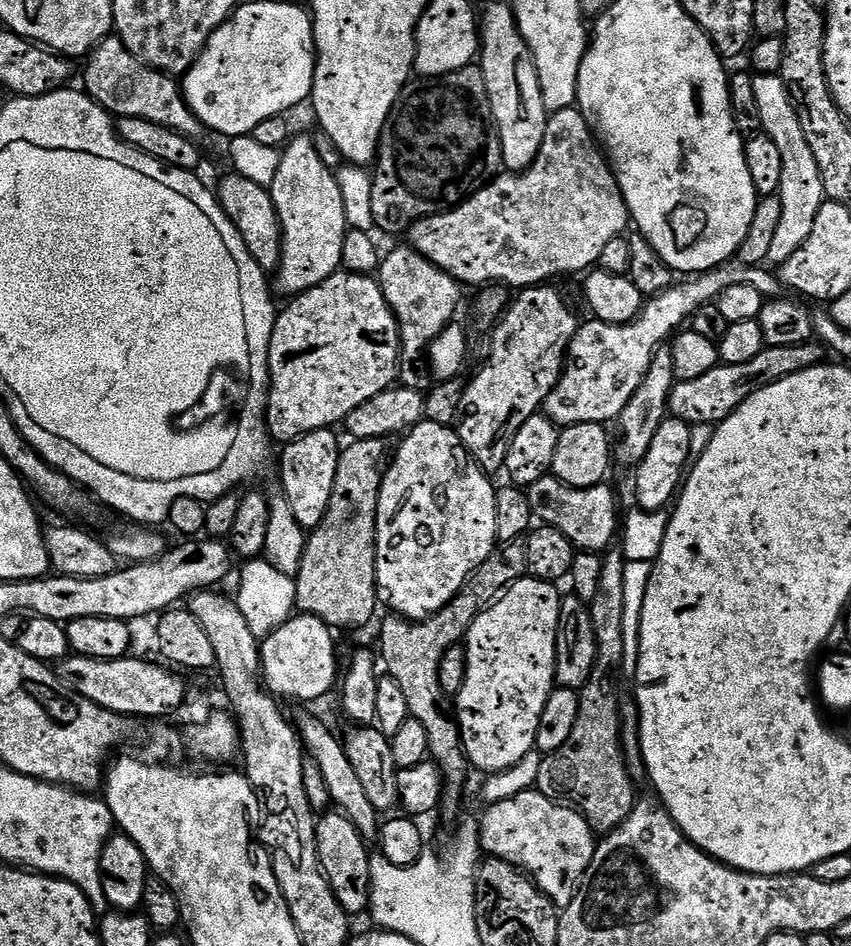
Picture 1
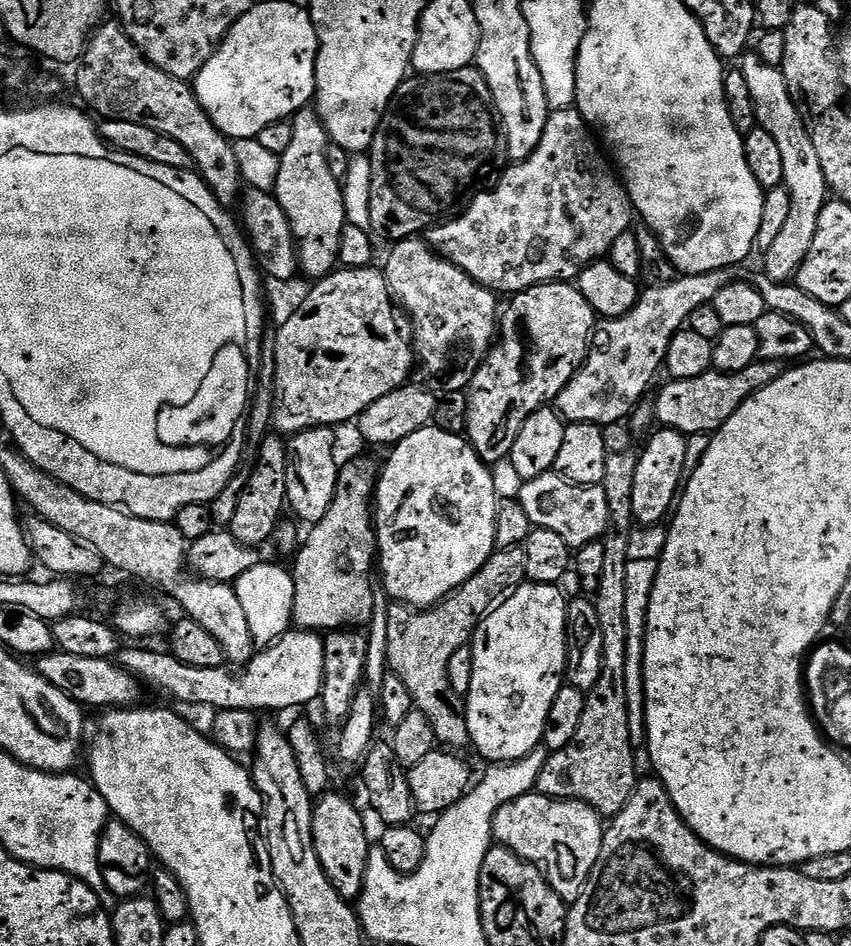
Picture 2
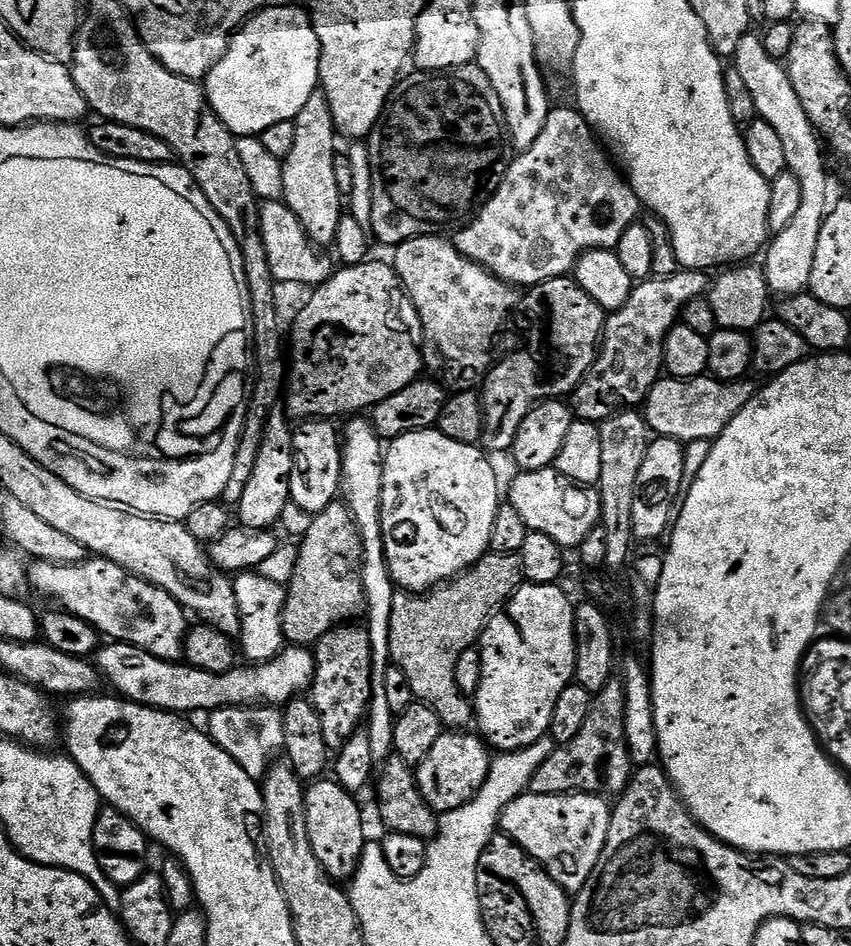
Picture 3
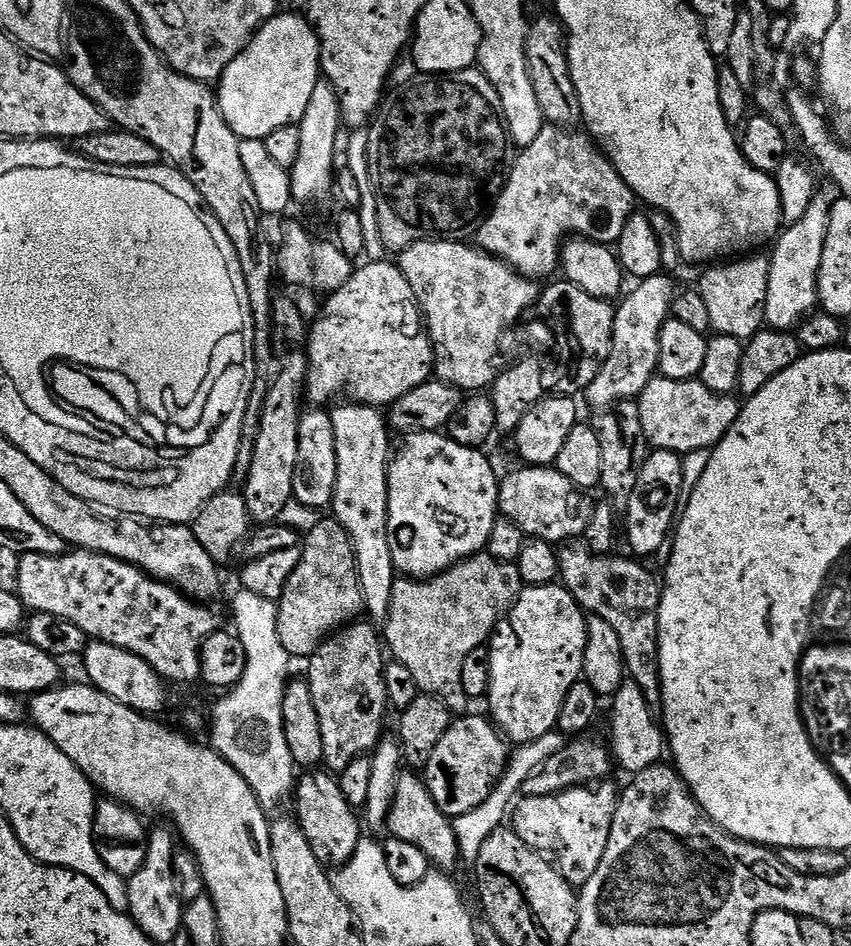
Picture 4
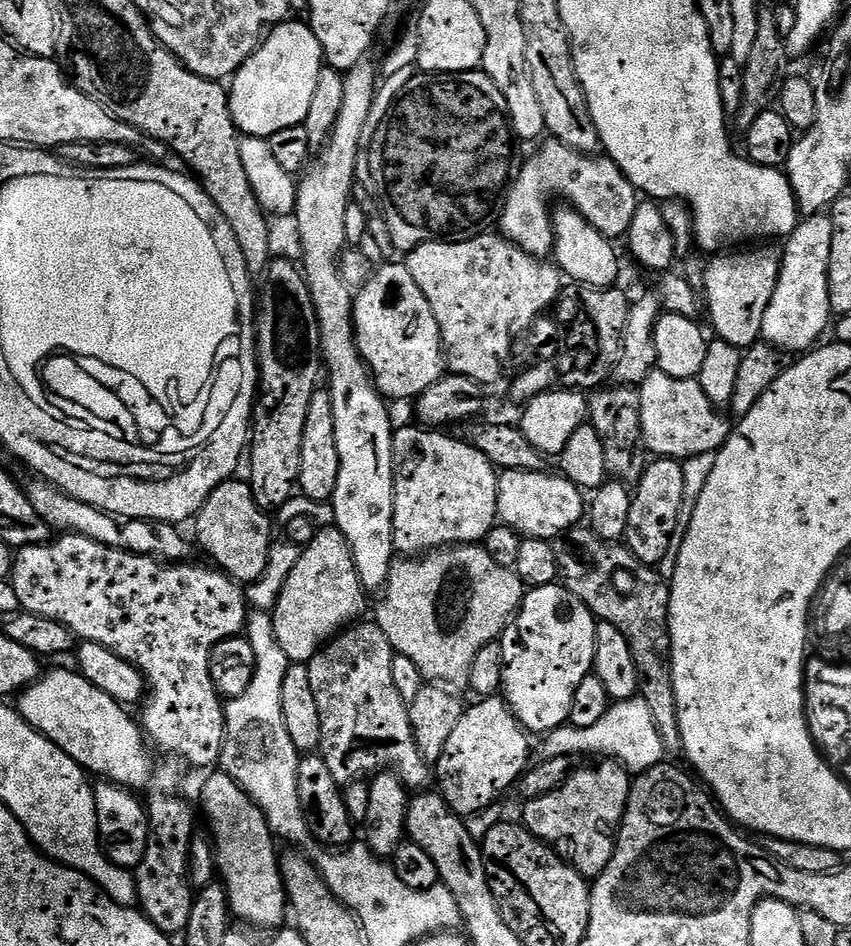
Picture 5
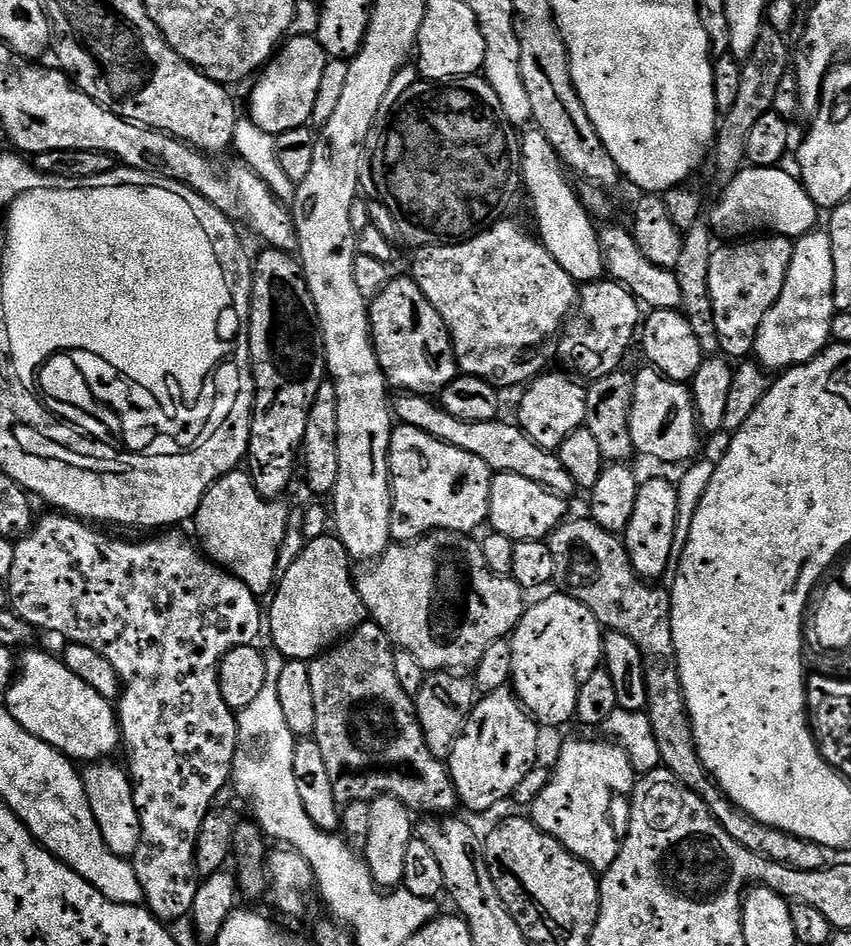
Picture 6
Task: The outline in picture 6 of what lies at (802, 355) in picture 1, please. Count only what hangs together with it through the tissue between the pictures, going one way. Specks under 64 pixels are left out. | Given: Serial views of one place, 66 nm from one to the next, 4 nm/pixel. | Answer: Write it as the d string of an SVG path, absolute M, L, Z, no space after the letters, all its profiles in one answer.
M651 366L635 373L634 402L630 409L630 436L639 454L651 454L672 464L687 465L702 452L701 429L696 419L696 406L688 384L666 378Z

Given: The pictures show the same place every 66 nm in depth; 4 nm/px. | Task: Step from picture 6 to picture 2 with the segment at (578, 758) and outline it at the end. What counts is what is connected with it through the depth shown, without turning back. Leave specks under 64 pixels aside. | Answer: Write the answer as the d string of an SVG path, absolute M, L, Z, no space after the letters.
M535 790L529 792L527 796L519 796L506 802L506 806L502 806L502 810L498 810L498 814L492 819L492 835L495 843L501 848L510 849L526 862L536 865L550 882L552 889L569 906L575 904L576 899L582 894L598 862L605 827L605 821L600 813L588 804L583 804L580 800L558 800L555 796L542 796Z

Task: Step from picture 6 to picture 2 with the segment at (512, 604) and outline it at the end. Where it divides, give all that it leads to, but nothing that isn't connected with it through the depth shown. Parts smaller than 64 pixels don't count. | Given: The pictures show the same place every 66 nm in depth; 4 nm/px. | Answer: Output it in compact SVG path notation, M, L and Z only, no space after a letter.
M523 547L502 548L465 584L458 586L446 599L431 608L412 608L409 604L389 603L386 618L386 654L391 672L398 674L410 689L412 707L426 714L434 726L437 745L448 750L464 750L471 745L466 726L464 700L450 686L450 657L460 648L469 647L476 627L490 609L496 608L526 580L526 554Z

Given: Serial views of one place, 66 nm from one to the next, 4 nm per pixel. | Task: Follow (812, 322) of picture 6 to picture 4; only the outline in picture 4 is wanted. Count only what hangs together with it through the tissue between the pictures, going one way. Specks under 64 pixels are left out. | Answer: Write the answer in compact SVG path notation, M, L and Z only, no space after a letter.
M818 194L810 202L806 214L798 222L787 225L778 239L771 245L770 286L766 294L764 323L779 332L795 329L817 307L818 270L822 266L822 246L826 246L826 230L830 222L831 199Z

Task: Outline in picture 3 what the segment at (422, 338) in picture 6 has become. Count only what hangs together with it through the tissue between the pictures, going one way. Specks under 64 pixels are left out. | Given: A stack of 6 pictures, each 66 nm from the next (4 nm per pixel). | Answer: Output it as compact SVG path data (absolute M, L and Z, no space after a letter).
M369 258L363 264L344 266L333 271L332 277L313 291L316 293L309 298L308 305L297 314L296 321L292 324L292 332L290 328L290 375L286 381L286 404L288 400L286 412L289 417L295 418L297 416L295 419L300 422L321 418L337 418L336 416L348 418L353 414L363 413L360 412L363 408L365 410L375 408L378 402L390 398L390 394L398 394L398 390L406 390L406 386L410 386L410 382L421 379L424 368L421 345L417 341L416 344L412 341L411 334L400 325L400 320L396 317L396 291L399 293L401 288L401 282L396 277L396 269L392 267L391 263L384 261L383 264L380 260Z

